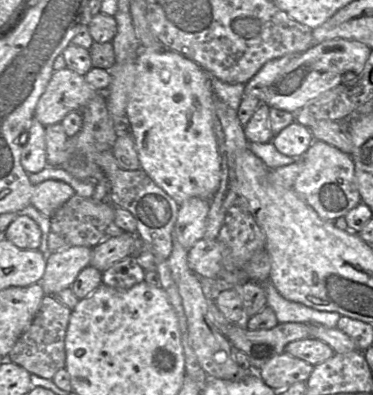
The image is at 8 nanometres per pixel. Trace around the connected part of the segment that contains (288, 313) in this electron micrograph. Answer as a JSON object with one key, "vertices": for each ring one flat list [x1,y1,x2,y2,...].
{"vertices":[[269,280,261,283,266,292,267,306,275,313,278,323,298,322,336,327,341,314,320,311,301,303,289,301,278,293]]}

